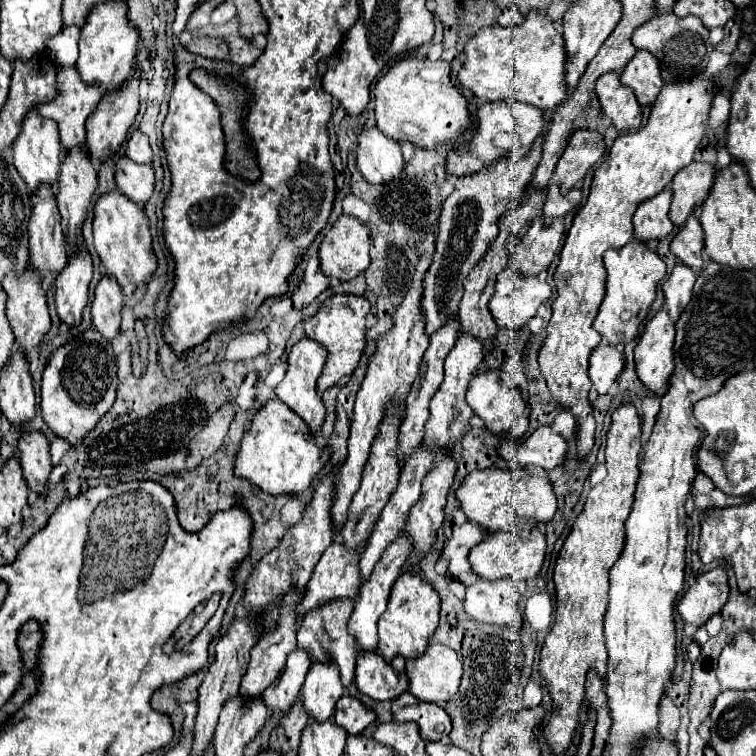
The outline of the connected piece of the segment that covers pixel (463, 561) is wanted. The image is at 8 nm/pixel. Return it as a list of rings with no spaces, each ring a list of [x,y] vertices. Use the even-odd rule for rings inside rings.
[[[466,522],[458,528],[452,530],[452,538],[446,542],[442,556],[446,556],[450,560],[448,572],[458,576],[462,572],[470,572],[470,562],[468,562],[468,554],[472,550],[472,546],[476,546],[478,542],[482,542],[484,532],[480,528],[476,528],[476,524]]]

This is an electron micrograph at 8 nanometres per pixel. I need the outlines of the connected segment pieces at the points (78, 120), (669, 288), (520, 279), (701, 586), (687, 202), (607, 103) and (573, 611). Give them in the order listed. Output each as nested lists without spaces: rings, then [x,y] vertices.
[[[58,68],[58,84],[60,84],[60,90],[62,94],[58,94],[52,102],[48,104],[42,104],[38,108],[38,114],[42,118],[50,118],[58,124],[58,132],[60,132],[60,142],[62,142],[62,148],[66,152],[70,152],[72,148],[76,146],[82,146],[84,144],[84,122],[86,118],[96,110],[96,104],[102,100],[102,90],[98,90],[98,86],[88,86],[80,80],[76,68]]]
[[[676,264],[672,274],[666,278],[666,282],[662,284],[662,290],[664,290],[664,306],[668,308],[670,316],[674,320],[680,318],[680,314],[684,312],[686,304],[690,302],[690,296],[692,296],[692,286],[694,286],[694,280],[696,280],[696,274],[692,268],[688,268],[686,264]]]
[[[506,268],[496,280],[496,292],[490,300],[492,318],[500,328],[520,330],[532,316],[540,302],[550,298],[550,286],[536,278],[524,278],[520,272]]]
[[[716,568],[704,572],[688,588],[678,602],[678,612],[684,622],[702,626],[712,614],[720,612],[728,600],[728,576],[726,570]]]
[[[692,162],[682,168],[672,180],[672,206],[670,218],[674,224],[682,226],[686,218],[704,202],[714,180],[714,166],[706,162]]]
[[[606,72],[604,76],[600,76],[600,80],[596,82],[596,94],[602,112],[620,132],[640,126],[642,108],[640,104],[636,104],[636,96],[632,96],[632,90],[620,84],[620,72]]]
[[[624,402],[612,414],[612,426],[606,442],[608,476],[596,484],[566,538],[554,568],[556,584],[556,618],[544,640],[540,654],[540,674],[548,682],[552,696],[550,722],[544,728],[546,740],[556,754],[564,754],[578,724],[580,704],[584,700],[584,682],[588,668],[606,674],[608,650],[604,644],[604,612],[608,608],[608,570],[614,566],[624,548],[624,524],[634,502],[638,480],[638,454],[642,448],[642,420],[632,402]]]

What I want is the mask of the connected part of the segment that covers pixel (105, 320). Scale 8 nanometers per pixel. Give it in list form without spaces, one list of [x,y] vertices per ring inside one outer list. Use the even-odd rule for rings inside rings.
[[[102,276],[96,286],[96,298],[92,302],[92,322],[94,328],[106,338],[112,340],[120,332],[122,322],[122,288],[112,276]]]

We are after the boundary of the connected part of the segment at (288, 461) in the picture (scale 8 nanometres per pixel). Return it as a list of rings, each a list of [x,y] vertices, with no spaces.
[[[270,400],[252,420],[252,428],[244,432],[240,442],[240,452],[236,456],[234,474],[250,480],[260,490],[282,496],[282,494],[302,494],[310,488],[318,472],[330,462],[332,450],[328,446],[318,446],[312,432],[308,432],[304,420],[296,416],[280,400]]]

